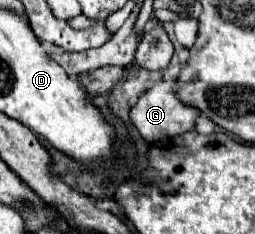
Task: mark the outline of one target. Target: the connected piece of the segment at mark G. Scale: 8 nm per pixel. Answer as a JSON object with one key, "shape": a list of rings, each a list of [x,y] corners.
{"shape":[[[160,80],[156,82],[148,92],[144,92],[138,102],[130,108],[130,120],[136,126],[136,130],[140,132],[140,136],[148,142],[156,142],[168,136],[178,136],[184,134],[186,130],[194,130],[194,122],[200,116],[200,112],[196,108],[190,108],[186,104],[182,104],[176,94],[174,94],[174,84],[176,80]]]}

